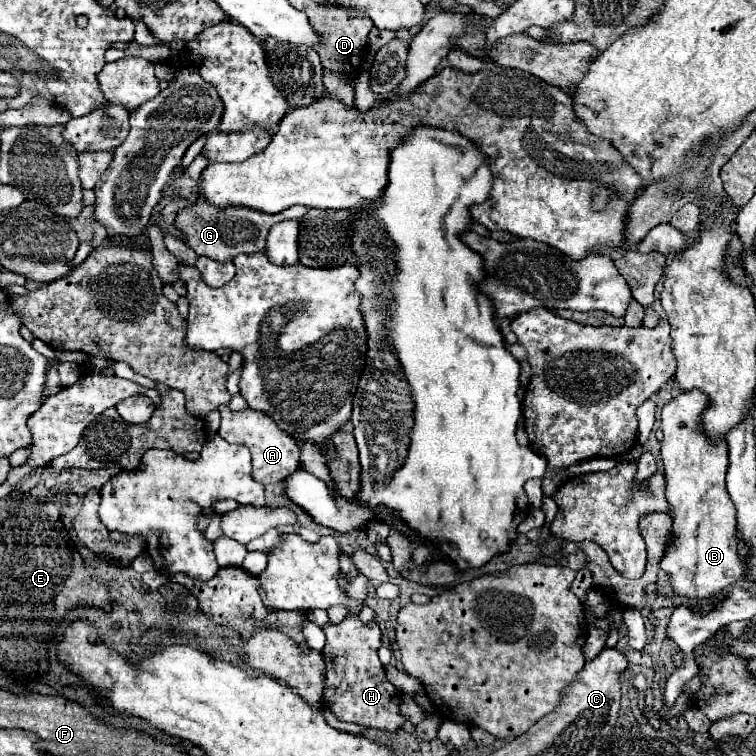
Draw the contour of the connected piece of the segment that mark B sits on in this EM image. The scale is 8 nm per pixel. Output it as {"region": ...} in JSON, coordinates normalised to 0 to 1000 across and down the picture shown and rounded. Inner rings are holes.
{"region":[[[926,516],[902,519],[889,526],[873,548],[873,566],[878,571],[876,611],[881,661],[889,683],[889,698],[873,751],[884,759],[894,788],[921,791],[923,796],[939,794],[939,788],[971,775],[984,757],[974,720],[974,672],[960,648],[960,585],[942,590],[921,566],[931,532],[934,524]]]}

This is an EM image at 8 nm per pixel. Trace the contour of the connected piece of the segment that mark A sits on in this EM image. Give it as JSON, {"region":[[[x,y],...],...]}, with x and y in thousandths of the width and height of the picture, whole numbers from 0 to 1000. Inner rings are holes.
{"region":[[[291,537],[291,569],[288,574],[304,585],[304,587],[323,587],[328,590],[331,601],[333,601],[333,630],[347,638],[370,638],[376,635],[376,630],[384,630],[386,624],[392,624],[397,619],[397,593],[392,587],[389,579],[378,577],[365,561],[362,556],[357,556],[357,550],[339,545],[339,542],[323,542],[323,545],[307,545],[302,537]]]}

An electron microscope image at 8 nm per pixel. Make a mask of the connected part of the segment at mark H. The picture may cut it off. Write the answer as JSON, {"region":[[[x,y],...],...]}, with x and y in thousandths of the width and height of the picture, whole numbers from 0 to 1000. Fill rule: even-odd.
{"region":[[[471,810],[450,825],[431,823],[426,828],[431,836],[431,854],[426,860],[431,876],[429,892],[429,934],[452,955],[471,955],[484,963],[524,966],[534,958],[534,947],[526,944],[526,913],[513,902],[505,876],[500,873],[500,857],[505,854],[505,833],[497,823],[479,823]]]}

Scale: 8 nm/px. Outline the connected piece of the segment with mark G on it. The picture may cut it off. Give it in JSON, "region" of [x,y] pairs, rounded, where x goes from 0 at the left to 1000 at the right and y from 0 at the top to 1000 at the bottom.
{"region":[[[259,265],[259,270],[246,272],[233,286],[233,299],[243,307],[249,325],[262,339],[275,339],[280,344],[288,344],[294,349],[307,347],[315,336],[331,336],[344,333],[352,325],[352,312],[357,307],[357,299],[373,294],[373,291],[399,291],[405,283],[405,275],[386,272],[376,280],[368,280],[365,286],[354,286],[349,280],[339,280],[331,275],[283,275],[270,265]]]}

